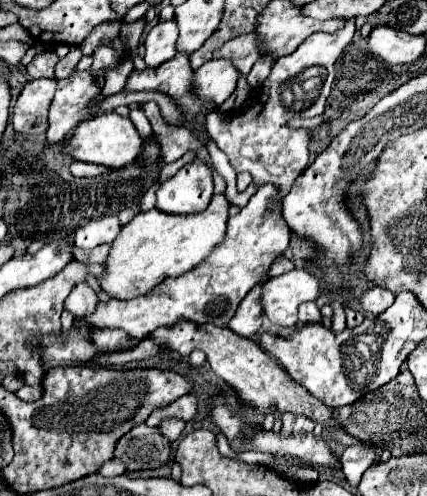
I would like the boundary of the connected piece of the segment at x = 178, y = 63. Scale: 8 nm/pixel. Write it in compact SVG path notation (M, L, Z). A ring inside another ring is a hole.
M177 53L171 61L157 69L133 71L127 79L125 91L161 91L169 95L175 103L183 105L191 115L207 115L213 111L209 103L203 103L193 95L193 69L189 67L189 55Z

